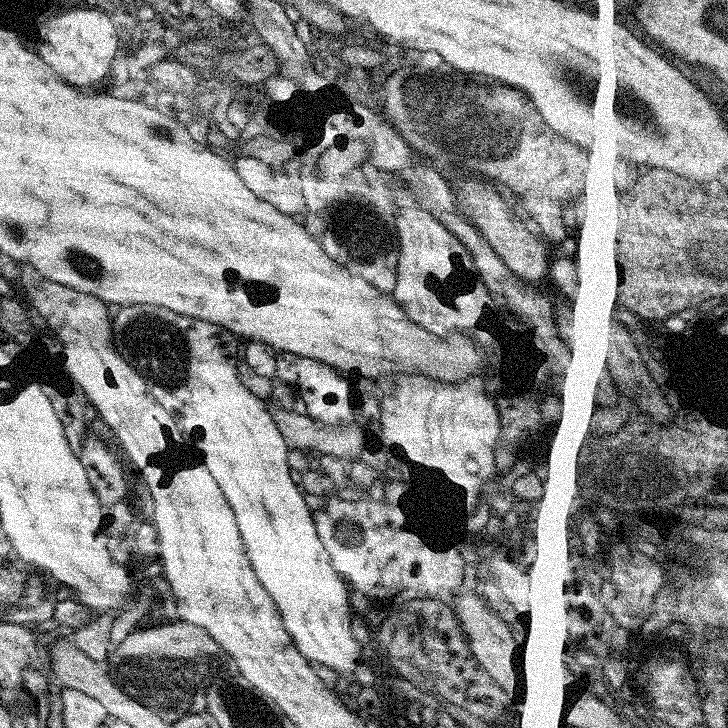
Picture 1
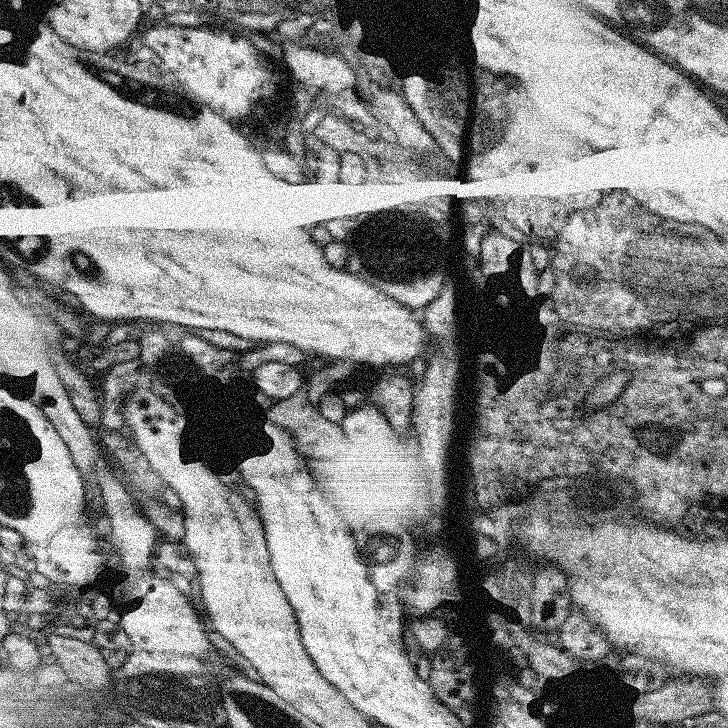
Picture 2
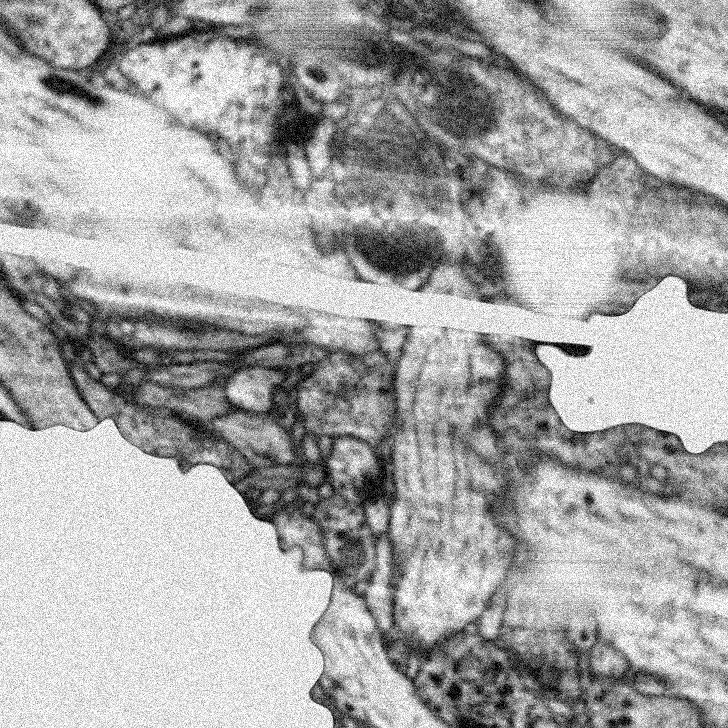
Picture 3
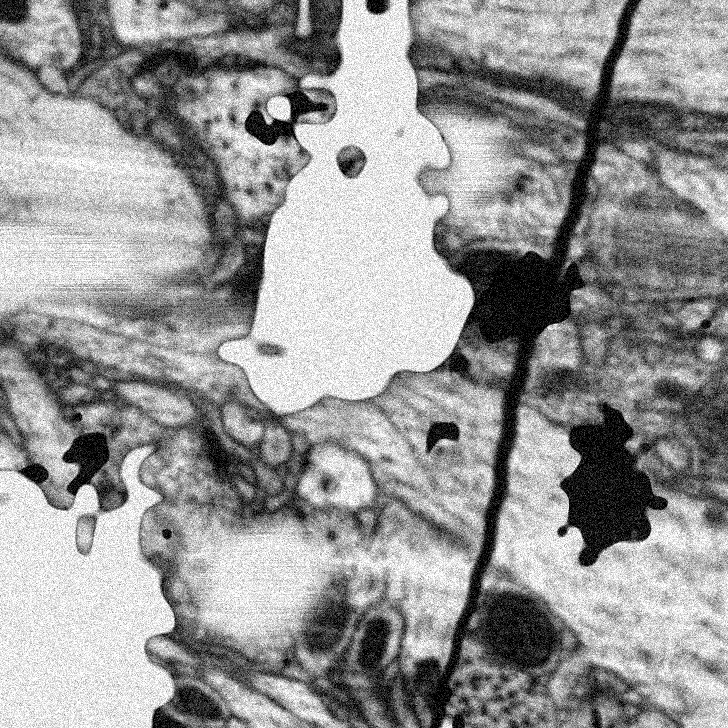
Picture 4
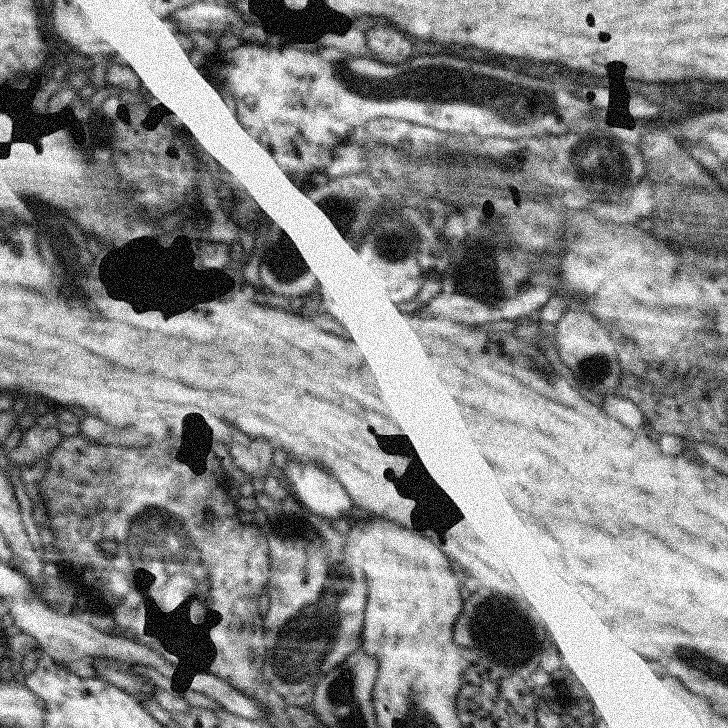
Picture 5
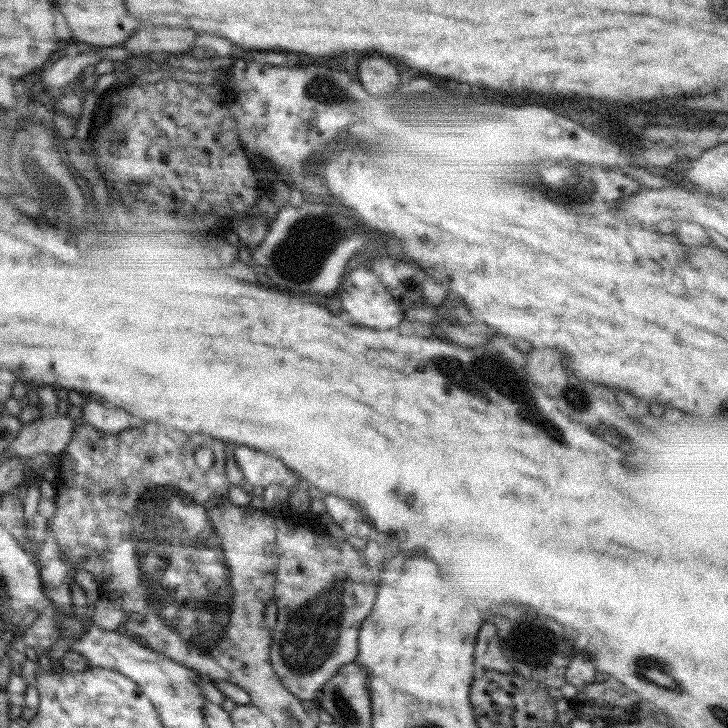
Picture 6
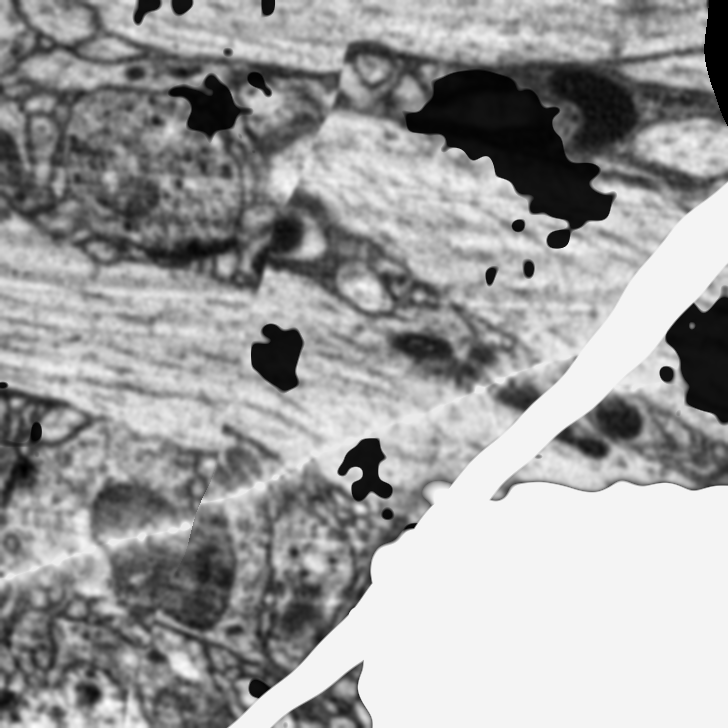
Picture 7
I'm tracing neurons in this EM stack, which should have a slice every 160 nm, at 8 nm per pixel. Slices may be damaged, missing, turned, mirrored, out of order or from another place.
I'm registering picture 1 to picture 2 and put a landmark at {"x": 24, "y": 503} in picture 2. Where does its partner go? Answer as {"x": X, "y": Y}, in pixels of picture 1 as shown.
{"x": 5, "y": 475}

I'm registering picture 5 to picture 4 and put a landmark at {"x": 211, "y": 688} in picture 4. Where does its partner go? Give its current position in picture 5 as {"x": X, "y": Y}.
{"x": 191, "y": 703}

